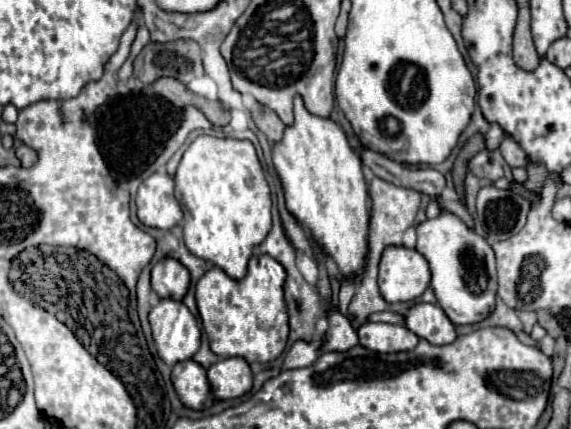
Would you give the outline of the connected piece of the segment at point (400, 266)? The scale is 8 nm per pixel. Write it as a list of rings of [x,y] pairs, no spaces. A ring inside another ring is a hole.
[[[388,247],[380,261],[378,287],[388,303],[414,301],[430,285],[428,261],[408,247]]]

